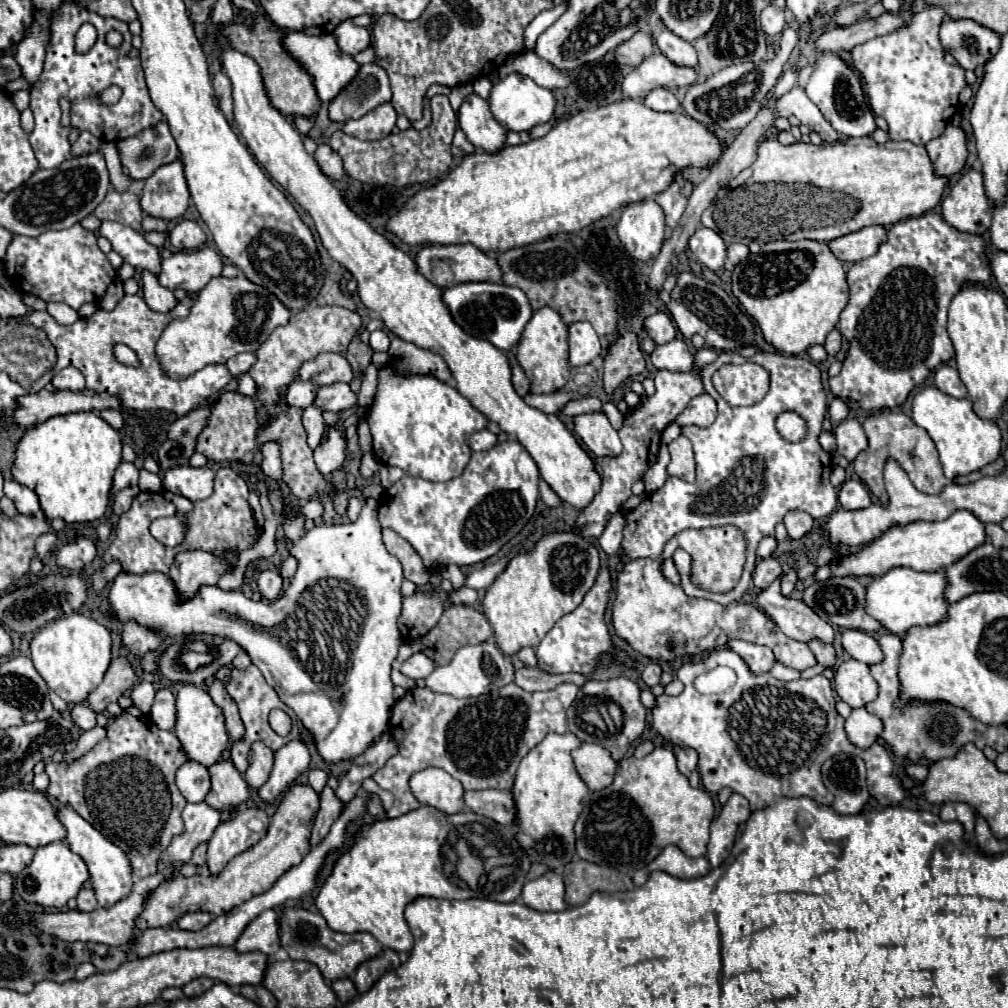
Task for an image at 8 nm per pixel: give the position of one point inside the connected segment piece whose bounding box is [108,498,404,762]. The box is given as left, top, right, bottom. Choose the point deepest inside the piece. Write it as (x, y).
(344, 720)

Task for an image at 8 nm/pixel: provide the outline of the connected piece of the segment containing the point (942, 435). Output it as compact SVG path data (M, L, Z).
M926 386L912 400L912 420L922 426L934 440L940 454L940 462L944 466L944 476L950 480L960 474L980 470L1000 456L1002 430L996 422L980 418L972 410L972 402L968 398L958 400L942 394L936 386Z

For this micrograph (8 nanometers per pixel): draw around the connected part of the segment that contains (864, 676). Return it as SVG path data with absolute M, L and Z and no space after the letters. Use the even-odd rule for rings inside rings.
M846 660L838 666L834 690L850 708L862 708L878 694L878 686L870 674L868 664L858 660Z

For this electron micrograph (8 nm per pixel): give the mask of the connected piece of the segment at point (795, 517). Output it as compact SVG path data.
M794 510L794 512L788 512L786 518L784 518L784 524L786 524L786 530L790 534L790 538L802 538L804 534L808 534L812 530L812 516L806 514L806 512L800 512L800 510Z

